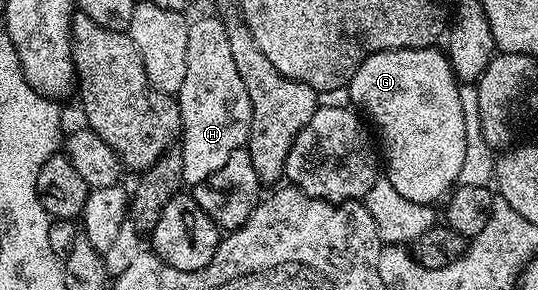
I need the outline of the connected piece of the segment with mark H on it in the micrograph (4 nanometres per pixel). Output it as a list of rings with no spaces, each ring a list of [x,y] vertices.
[[[202,16],[189,26],[185,63],[187,76],[183,76],[183,84],[175,97],[181,109],[179,149],[183,160],[183,183],[192,188],[219,172],[219,168],[227,164],[227,156],[248,143],[253,105],[235,69],[231,44],[220,17]]]

